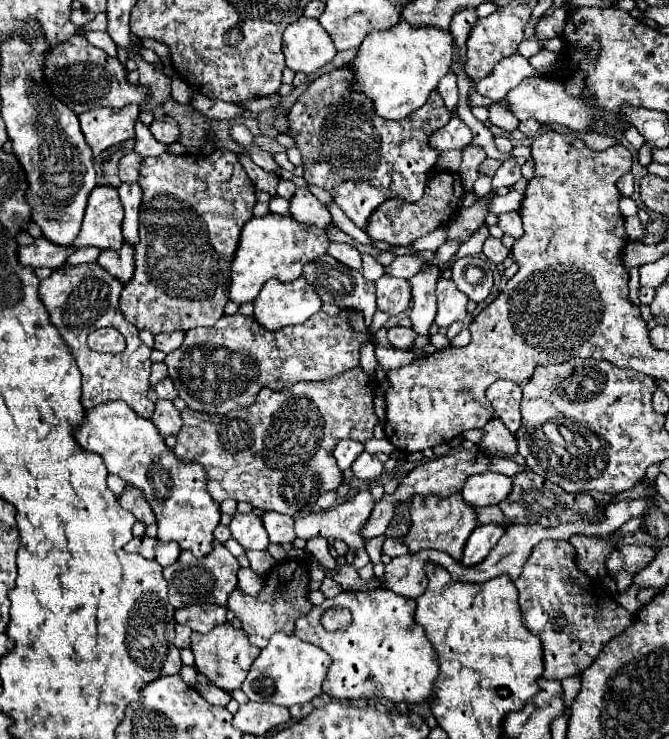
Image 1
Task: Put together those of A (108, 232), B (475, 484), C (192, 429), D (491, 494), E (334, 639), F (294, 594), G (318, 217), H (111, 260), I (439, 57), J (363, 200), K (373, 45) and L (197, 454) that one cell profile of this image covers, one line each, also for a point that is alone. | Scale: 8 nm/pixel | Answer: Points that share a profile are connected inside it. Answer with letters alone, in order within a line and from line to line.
A
B D
C L
E
F
G
H
I K
J

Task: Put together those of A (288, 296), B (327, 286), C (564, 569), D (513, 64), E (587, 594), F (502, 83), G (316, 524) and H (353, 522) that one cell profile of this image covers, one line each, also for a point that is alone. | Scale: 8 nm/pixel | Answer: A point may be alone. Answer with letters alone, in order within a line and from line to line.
A
B
C E
D F
G H

